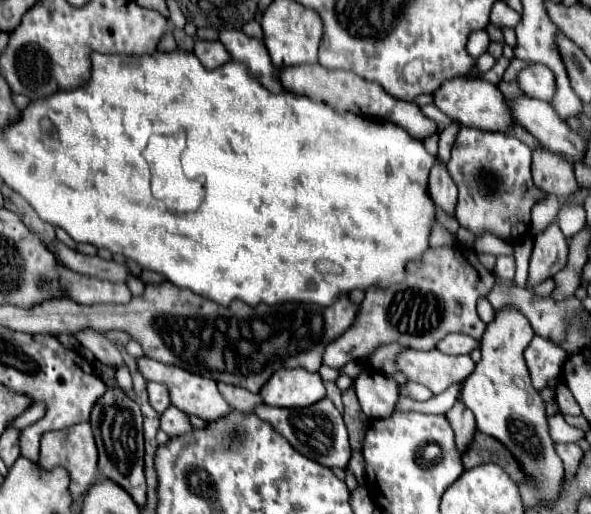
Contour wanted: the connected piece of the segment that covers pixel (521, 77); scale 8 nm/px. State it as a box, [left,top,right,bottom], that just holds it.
[515,64,555,100]

